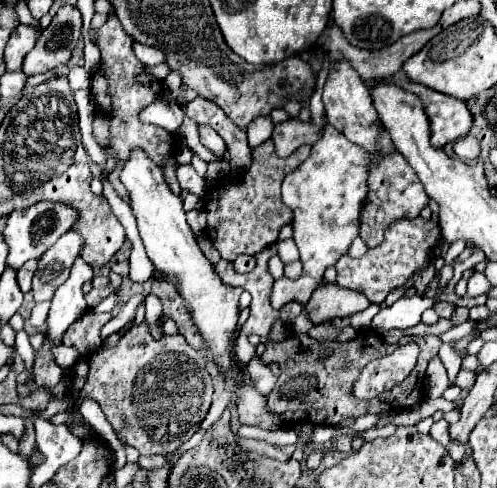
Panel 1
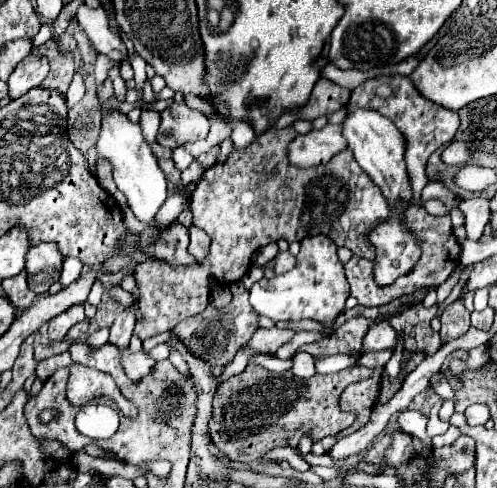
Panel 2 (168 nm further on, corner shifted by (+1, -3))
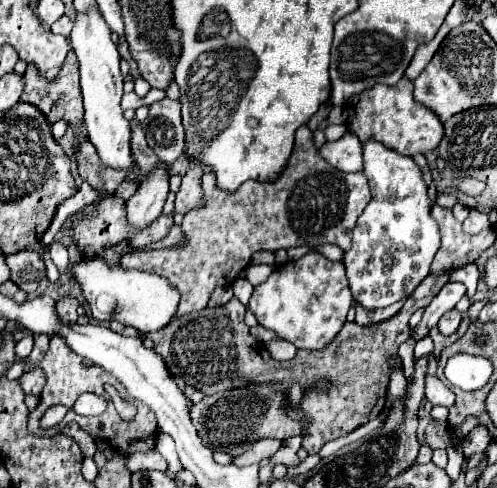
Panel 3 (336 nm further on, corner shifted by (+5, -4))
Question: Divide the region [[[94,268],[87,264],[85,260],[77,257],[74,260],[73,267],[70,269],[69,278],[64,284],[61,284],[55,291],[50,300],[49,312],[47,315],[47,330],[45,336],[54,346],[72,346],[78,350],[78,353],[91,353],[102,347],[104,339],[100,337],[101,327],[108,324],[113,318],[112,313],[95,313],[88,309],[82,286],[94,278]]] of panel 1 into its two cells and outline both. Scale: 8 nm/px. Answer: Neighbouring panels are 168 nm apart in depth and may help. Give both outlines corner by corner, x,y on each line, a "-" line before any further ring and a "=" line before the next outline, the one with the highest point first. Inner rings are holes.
77,257
70,269
69,278
61,284
50,300
45,336
54,346
62,346
65,333
88,310
82,286
94,278
94,268
=
92,309
86,310
68,328
64,336
64,345
72,346
78,353
91,353
102,347
104,339
100,337
101,327
108,324
113,318
112,313
95,313

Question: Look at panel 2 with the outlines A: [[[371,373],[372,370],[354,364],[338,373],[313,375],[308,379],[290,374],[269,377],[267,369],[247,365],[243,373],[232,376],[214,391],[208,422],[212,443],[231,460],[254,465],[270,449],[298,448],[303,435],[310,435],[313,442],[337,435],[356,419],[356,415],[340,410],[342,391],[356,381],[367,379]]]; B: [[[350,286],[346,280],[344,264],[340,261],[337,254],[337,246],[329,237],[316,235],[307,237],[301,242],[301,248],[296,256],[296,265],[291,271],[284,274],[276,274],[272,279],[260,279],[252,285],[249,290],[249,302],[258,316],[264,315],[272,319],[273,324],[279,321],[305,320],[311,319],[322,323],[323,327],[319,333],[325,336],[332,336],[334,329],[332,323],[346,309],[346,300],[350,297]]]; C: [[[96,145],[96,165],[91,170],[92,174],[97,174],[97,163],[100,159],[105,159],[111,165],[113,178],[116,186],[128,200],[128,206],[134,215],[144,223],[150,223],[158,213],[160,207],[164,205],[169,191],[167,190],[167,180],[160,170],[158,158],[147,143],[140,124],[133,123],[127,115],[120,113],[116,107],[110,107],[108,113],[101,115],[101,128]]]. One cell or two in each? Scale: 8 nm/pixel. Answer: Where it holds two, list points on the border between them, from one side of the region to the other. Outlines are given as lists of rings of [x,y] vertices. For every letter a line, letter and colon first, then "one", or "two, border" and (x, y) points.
A: one
B: one
C: one

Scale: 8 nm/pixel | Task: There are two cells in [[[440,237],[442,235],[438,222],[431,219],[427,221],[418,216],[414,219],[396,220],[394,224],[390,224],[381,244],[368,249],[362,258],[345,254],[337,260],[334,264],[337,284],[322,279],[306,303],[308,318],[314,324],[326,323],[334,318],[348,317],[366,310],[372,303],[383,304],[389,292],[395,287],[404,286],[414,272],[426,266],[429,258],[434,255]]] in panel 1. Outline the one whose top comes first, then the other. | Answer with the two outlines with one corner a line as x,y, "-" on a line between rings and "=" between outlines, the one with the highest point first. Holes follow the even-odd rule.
421,216
414,219
402,218
390,224
385,239
375,248
367,250
362,258
353,258
349,254
341,256
334,264
337,270
337,284
343,288
362,292
369,301
383,304
385,298
395,287
404,286
414,272
426,266
434,255
435,247
440,241
441,229
438,222
425,220
=
322,279
306,303
308,318
314,324
326,323
334,318
351,316
366,310
372,304
362,292
343,288

